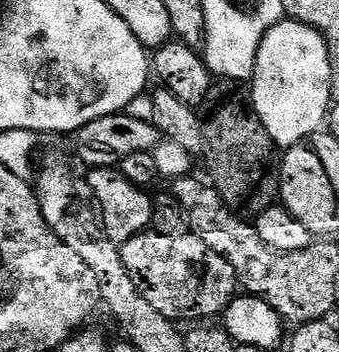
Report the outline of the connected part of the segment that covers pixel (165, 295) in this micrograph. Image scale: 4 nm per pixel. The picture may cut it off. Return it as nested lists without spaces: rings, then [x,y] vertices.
[[[149,230],[119,245],[119,250],[120,261],[126,274],[130,274],[130,282],[134,282],[134,290],[138,290],[138,294],[142,294],[142,298],[146,298],[146,302],[150,302],[150,306],[167,320],[211,321],[208,319],[211,316],[219,317],[237,295],[236,275],[230,264],[224,258],[218,258],[218,254],[211,252],[197,236],[160,236],[155,230]]]

